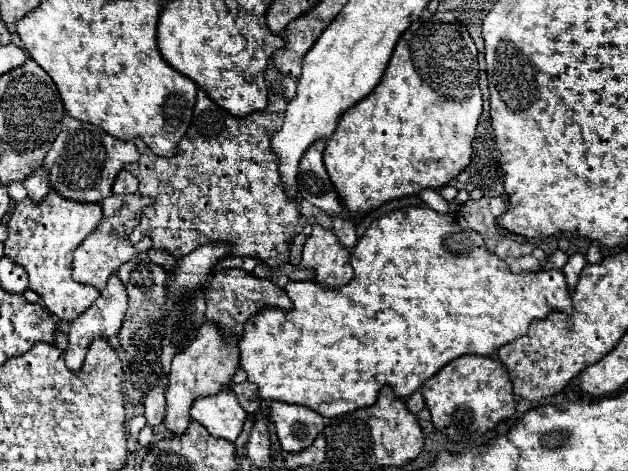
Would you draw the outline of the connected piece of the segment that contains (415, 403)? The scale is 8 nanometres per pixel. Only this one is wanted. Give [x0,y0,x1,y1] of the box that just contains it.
[404,391,425,415]

